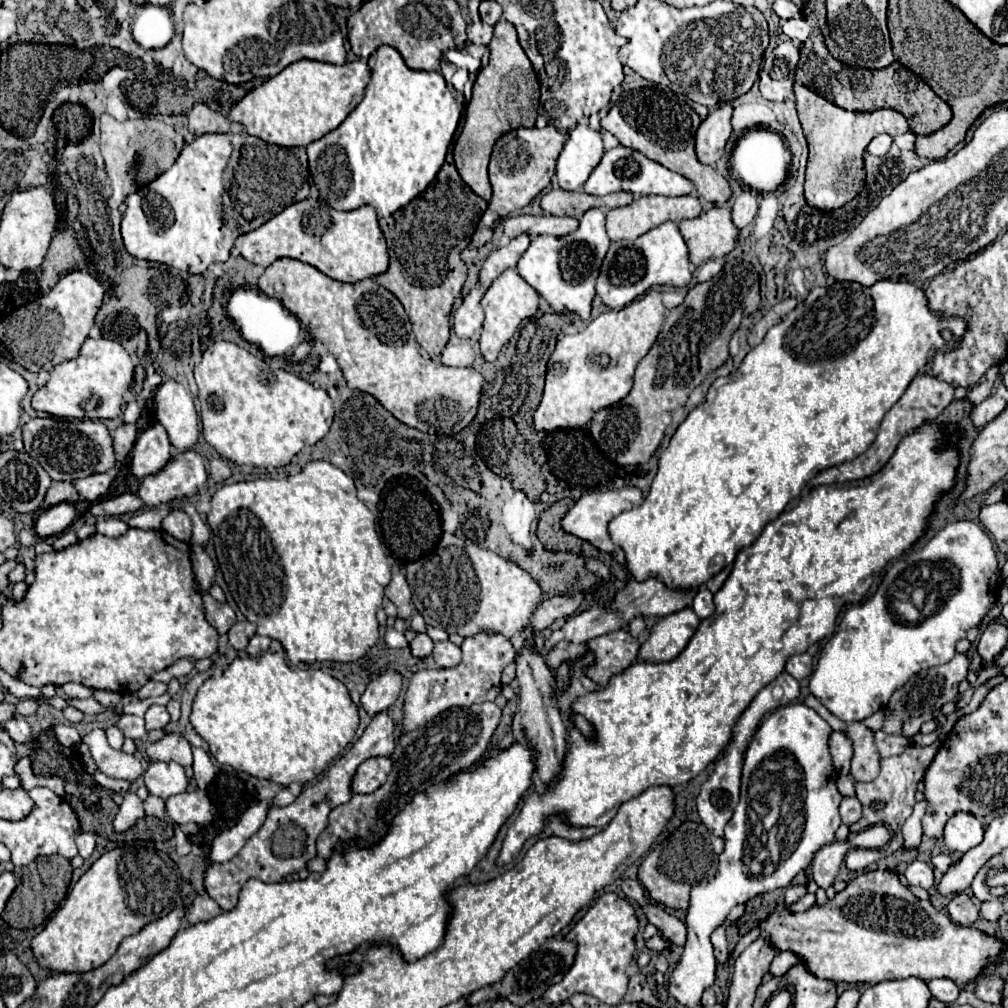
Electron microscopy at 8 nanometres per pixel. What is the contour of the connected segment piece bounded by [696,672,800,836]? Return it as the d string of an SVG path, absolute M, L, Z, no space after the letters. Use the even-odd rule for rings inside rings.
M782 672L772 684L768 684L766 688L762 688L756 698L750 702L750 706L742 712L742 716L738 718L734 730L732 730L732 740L730 744L726 746L726 752L724 756L716 762L716 768L714 772L708 776L708 780L702 784L700 788L700 794L696 798L696 806L698 806L698 814L700 814L700 820L704 822L704 826L708 830L712 830L716 836L724 836L724 826L728 824L728 820L732 818L734 814L734 808L738 804L738 796L740 796L740 774L742 774L742 764L744 764L744 752L746 752L746 746L750 744L752 736L754 736L754 730L758 728L760 720L764 714L768 714L770 710L776 710L778 706L786 706L790 704L792 700L796 700L800 696L800 686L798 686L798 680L792 678L790 674ZM772 686L780 686L784 690L784 696L774 702L772 698Z

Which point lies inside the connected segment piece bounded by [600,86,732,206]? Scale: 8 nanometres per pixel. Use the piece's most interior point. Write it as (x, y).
(661, 125)

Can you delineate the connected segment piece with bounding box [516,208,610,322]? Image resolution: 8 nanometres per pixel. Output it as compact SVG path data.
M590 208L574 232L560 238L536 236L520 258L516 270L554 308L554 312L574 312L588 322L590 304L596 296L596 278L608 248L610 238L604 228L604 212L600 208Z

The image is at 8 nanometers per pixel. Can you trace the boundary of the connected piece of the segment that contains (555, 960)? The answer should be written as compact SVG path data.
M554 936L554 938L548 938L532 956L528 962L524 962L524 966L516 966L512 968L500 982L496 984L490 984L478 992L472 994L470 1002L476 1004L476 1002L482 1002L482 1000L490 1000L490 998L508 998L512 1004L526 1004L526 1002L532 1002L536 998L540 998L550 986L558 984L568 968L572 968L574 964L574 958L576 958L576 944L572 944L568 938L562 938L562 936Z

